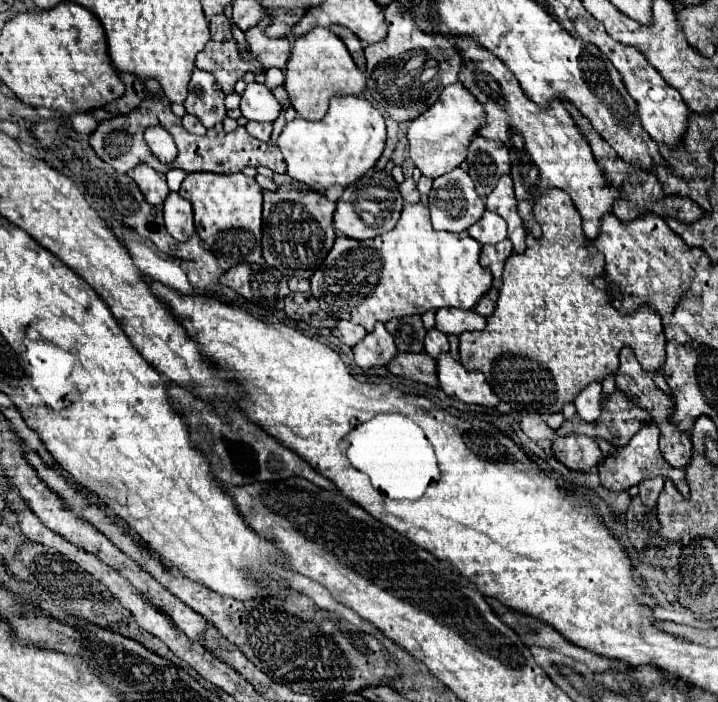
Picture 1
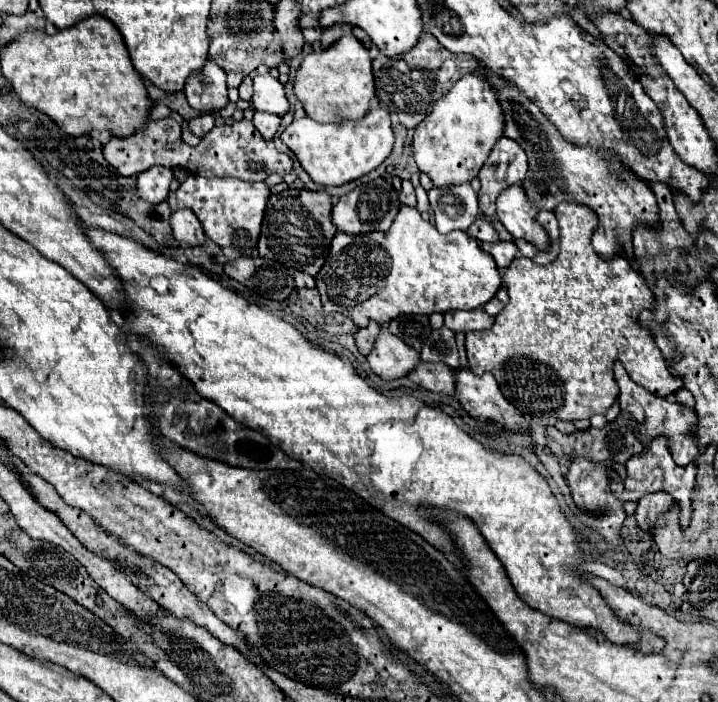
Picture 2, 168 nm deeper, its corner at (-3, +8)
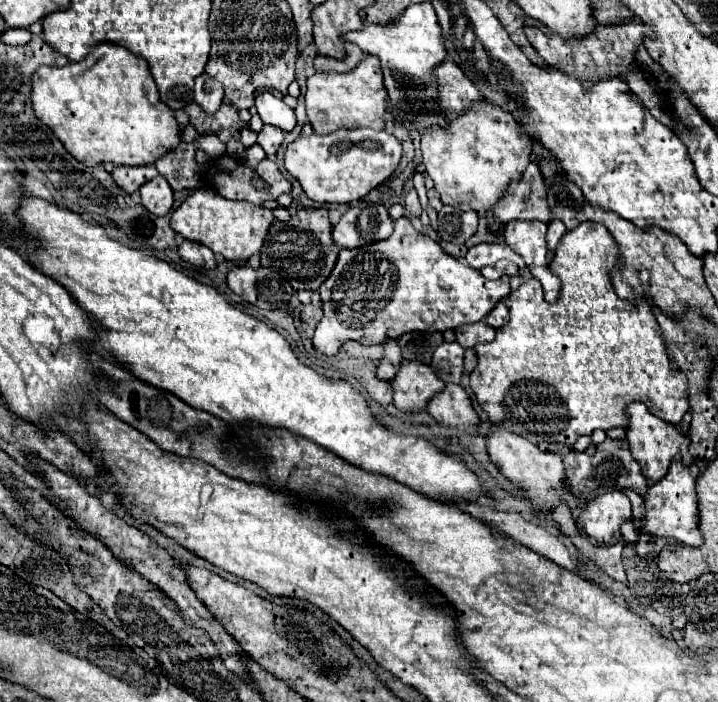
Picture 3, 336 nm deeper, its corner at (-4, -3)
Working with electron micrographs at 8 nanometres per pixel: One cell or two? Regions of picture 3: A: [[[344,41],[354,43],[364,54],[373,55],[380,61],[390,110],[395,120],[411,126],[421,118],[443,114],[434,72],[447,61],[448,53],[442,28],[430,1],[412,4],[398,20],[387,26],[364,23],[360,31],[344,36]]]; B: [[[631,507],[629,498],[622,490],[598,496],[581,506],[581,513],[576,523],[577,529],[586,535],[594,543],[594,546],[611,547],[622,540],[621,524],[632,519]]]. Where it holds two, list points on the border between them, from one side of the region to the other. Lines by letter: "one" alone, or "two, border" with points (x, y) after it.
A: one
B: one

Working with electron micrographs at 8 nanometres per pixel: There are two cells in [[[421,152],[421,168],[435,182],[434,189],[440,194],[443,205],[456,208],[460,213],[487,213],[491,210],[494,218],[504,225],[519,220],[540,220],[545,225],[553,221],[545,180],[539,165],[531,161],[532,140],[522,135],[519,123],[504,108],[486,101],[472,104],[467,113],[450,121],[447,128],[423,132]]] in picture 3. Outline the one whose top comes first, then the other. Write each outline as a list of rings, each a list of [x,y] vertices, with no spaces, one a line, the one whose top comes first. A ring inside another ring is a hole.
[[[489,102],[474,103],[467,113],[453,119],[445,129],[423,132],[421,139],[422,170],[426,171],[440,194],[443,205],[458,209],[460,213],[493,211],[496,202],[506,193],[512,182],[520,181],[532,160],[532,140],[522,135],[520,125],[510,112]]]
[[[529,163],[521,180],[509,185],[492,212],[504,225],[519,220],[540,220],[545,225],[553,221],[548,189],[538,164]]]

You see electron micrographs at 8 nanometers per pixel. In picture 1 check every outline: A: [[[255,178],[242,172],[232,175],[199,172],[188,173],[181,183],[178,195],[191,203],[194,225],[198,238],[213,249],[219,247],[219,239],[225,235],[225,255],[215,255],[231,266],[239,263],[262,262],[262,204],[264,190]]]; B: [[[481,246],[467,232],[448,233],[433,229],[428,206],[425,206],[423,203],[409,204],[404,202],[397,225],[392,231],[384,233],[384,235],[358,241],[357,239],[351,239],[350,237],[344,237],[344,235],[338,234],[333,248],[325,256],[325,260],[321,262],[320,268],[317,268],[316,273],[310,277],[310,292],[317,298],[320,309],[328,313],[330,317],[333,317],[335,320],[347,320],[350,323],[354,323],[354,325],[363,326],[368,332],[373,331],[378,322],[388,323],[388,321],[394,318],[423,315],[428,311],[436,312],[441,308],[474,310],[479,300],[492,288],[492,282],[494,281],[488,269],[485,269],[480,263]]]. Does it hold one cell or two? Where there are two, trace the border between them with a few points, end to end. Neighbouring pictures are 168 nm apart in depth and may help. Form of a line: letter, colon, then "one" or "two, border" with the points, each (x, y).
A: one
B: one

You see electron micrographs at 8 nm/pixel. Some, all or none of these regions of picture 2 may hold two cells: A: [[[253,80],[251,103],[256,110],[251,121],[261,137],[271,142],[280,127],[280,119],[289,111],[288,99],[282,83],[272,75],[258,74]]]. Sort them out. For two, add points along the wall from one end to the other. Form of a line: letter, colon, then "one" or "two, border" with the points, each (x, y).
A: two, border (255, 111), (272, 112), (280, 118)

